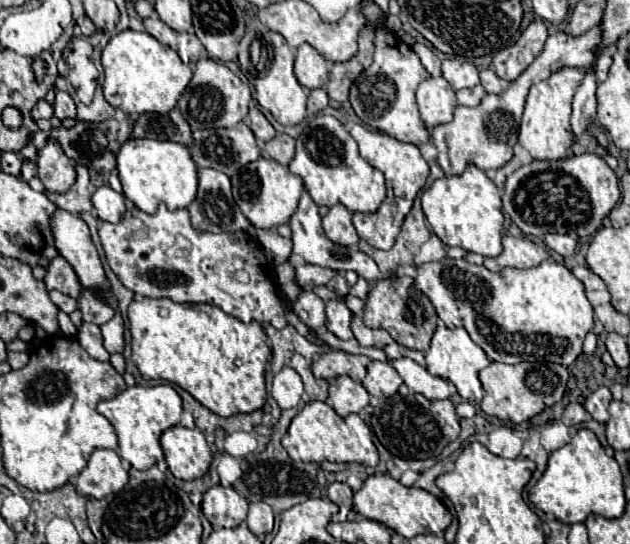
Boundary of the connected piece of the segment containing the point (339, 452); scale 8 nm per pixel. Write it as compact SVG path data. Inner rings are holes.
M311 401L297 413L289 425L289 431L281 441L293 461L322 463L359 463L365 467L375 467L379 463L379 453L371 441L371 431L359 415L339 417L333 407L323 401Z

